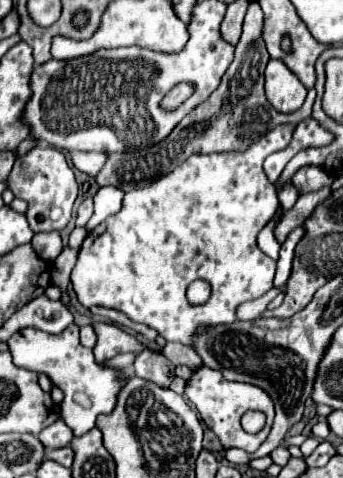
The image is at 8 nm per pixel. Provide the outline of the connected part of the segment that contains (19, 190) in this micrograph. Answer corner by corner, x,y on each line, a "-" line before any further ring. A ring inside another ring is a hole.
35,145
29,153
17,155
15,165
7,177
7,187
13,191
15,197
27,201
27,221
33,233
51,233
61,231
71,219
71,207
77,197
77,181
73,169
67,165
65,155
47,145
-
59,207
61,217
57,221
51,219
51,211

